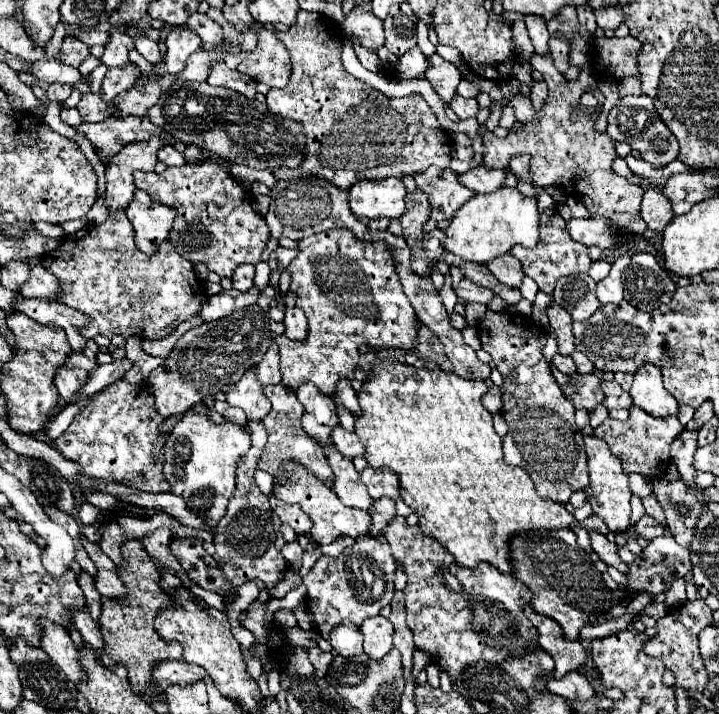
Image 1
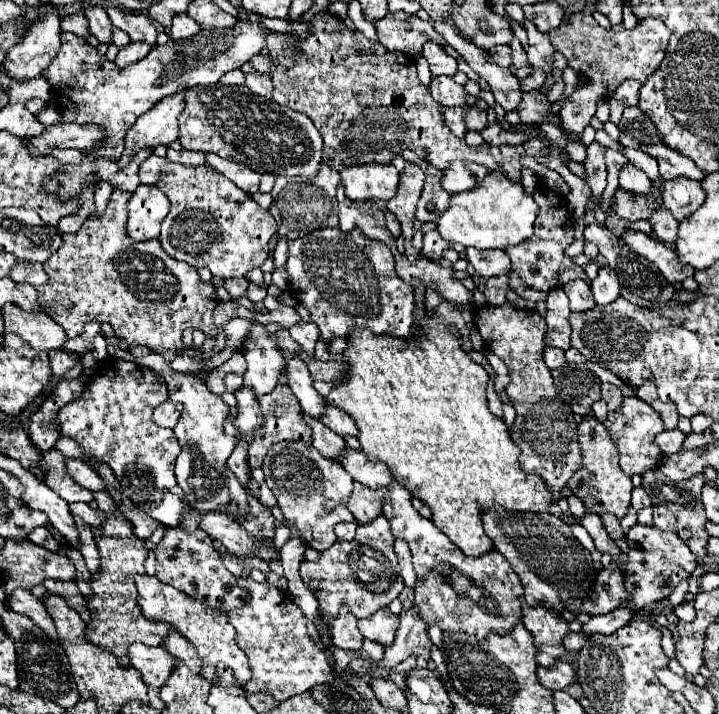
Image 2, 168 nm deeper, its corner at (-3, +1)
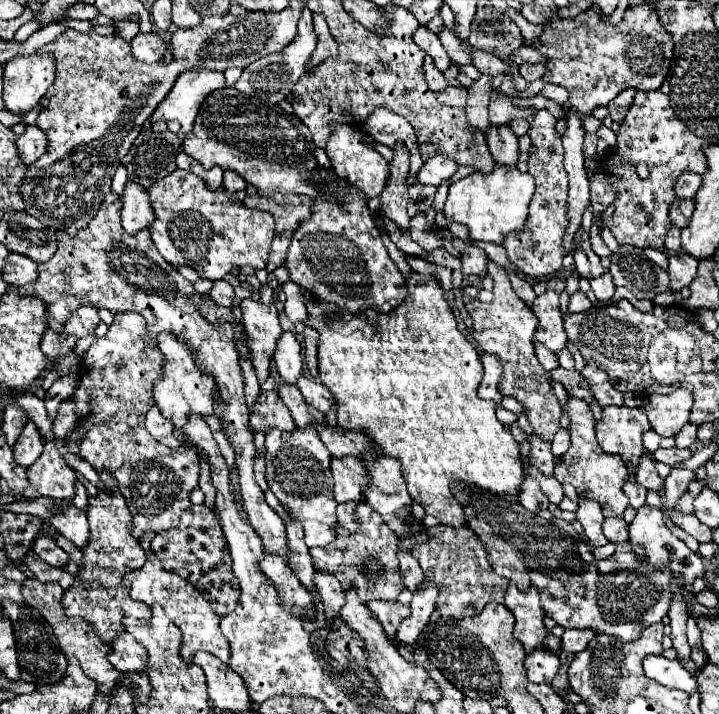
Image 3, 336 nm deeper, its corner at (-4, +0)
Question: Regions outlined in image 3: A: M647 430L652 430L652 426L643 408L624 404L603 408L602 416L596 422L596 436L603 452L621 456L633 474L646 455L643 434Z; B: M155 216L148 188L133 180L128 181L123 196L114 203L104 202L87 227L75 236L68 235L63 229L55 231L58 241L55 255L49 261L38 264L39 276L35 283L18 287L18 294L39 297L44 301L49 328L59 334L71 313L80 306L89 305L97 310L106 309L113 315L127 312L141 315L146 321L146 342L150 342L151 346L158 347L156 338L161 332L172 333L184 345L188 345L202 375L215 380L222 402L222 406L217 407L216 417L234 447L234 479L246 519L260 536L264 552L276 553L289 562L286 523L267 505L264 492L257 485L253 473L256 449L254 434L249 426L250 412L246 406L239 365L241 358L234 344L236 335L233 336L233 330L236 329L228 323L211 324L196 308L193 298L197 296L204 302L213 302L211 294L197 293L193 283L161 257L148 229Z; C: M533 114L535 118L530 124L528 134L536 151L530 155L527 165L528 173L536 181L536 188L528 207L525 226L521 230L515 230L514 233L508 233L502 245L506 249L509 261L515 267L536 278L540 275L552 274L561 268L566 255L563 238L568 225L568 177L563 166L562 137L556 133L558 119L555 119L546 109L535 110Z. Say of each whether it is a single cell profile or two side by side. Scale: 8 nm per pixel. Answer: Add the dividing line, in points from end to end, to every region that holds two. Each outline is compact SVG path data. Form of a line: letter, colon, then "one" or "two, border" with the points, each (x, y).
A: one
B: two, border (120, 198), (122, 201), (120, 208), (121, 227), (130, 234), (147, 228)
C: one

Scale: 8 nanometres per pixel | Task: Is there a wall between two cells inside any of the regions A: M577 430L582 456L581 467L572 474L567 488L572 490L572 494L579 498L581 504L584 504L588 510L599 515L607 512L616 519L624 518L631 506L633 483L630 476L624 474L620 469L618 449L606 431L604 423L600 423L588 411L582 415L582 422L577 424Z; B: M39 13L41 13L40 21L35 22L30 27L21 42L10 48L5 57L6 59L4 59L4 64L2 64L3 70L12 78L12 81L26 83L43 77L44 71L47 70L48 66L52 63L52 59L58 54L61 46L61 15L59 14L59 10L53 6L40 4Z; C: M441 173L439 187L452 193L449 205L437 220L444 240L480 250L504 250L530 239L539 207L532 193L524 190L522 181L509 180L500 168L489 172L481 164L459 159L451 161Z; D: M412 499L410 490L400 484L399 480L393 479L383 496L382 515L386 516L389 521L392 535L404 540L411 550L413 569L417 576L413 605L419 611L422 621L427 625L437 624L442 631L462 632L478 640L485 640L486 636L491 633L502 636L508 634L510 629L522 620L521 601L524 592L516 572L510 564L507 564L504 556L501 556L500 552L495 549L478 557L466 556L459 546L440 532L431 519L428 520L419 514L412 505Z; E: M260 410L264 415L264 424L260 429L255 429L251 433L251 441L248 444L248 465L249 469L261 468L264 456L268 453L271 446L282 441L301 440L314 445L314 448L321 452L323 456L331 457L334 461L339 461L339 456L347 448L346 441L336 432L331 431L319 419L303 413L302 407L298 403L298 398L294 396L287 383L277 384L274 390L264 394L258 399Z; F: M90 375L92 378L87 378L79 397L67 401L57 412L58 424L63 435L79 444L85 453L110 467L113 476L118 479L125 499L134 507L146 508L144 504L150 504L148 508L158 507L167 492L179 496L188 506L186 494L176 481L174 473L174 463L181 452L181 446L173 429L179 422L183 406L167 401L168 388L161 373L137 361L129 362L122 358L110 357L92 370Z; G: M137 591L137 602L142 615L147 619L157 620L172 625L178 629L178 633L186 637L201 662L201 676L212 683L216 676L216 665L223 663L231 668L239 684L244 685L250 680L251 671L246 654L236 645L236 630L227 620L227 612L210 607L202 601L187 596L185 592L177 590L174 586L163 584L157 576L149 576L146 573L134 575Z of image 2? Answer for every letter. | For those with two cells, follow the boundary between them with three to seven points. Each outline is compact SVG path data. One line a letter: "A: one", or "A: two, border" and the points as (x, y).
A: one
B: one
C: two, border (489, 172), (473, 187), (452, 193)
D: one
E: two, border (303, 413), (302, 417), (310, 429), (311, 442)
F: two, border (166, 401), (162, 401), (150, 413), (150, 418), (158, 426), (172, 429)
G: one

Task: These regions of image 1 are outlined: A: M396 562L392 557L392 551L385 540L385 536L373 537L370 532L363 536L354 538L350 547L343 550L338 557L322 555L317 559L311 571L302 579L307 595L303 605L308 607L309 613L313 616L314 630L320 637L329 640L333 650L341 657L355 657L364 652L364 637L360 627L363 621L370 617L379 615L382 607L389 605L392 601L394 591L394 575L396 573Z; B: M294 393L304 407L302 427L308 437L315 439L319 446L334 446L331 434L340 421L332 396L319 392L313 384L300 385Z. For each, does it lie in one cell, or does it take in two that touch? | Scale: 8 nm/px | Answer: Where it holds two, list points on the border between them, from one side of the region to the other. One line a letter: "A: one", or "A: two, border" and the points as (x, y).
A: two, border (359, 628), (349, 619), (344, 619), (330, 631), (328, 639)
B: one

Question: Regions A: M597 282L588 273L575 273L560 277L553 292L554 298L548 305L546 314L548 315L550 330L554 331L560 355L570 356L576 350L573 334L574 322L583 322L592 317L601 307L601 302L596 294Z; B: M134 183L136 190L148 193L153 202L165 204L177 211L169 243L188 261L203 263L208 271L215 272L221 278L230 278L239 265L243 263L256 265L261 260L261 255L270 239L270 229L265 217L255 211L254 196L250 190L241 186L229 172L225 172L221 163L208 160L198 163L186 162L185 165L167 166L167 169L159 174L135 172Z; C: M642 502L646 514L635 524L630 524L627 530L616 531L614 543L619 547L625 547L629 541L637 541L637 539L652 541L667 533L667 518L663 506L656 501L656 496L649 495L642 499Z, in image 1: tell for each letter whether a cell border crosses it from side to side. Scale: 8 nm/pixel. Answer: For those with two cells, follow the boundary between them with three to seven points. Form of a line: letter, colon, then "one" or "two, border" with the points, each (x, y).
A: two, border (553, 299), (567, 311), (574, 321)
B: one
C: two, border (646, 514), (656, 522), (666, 528)

